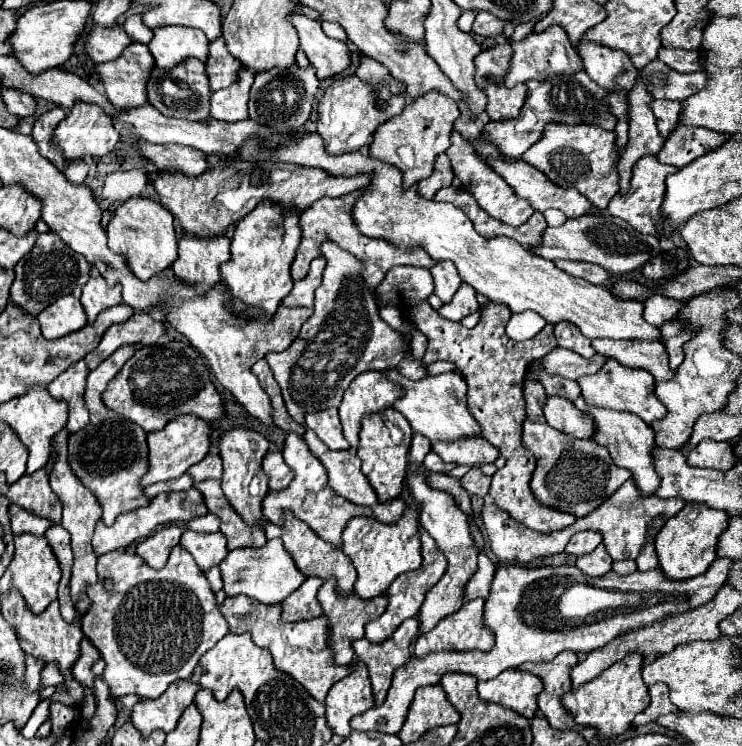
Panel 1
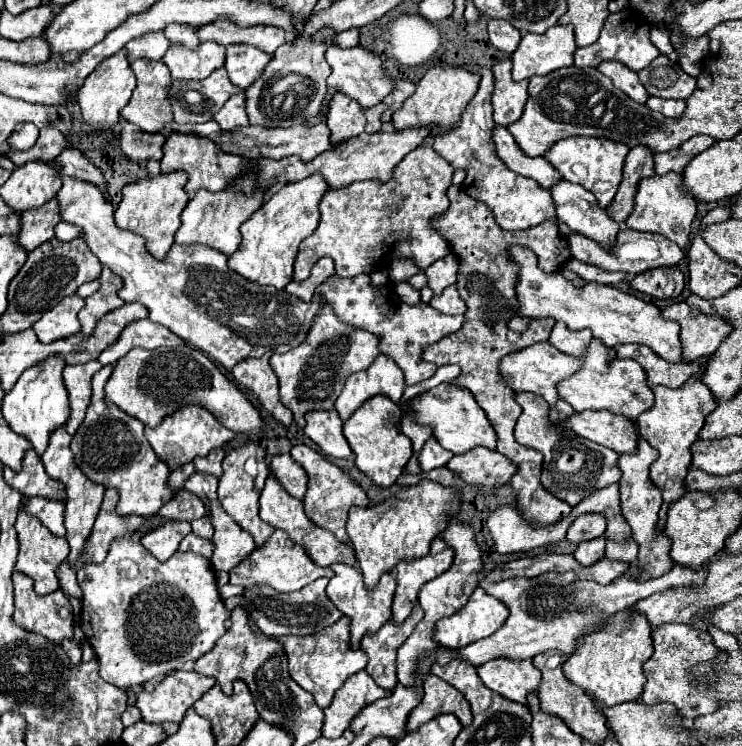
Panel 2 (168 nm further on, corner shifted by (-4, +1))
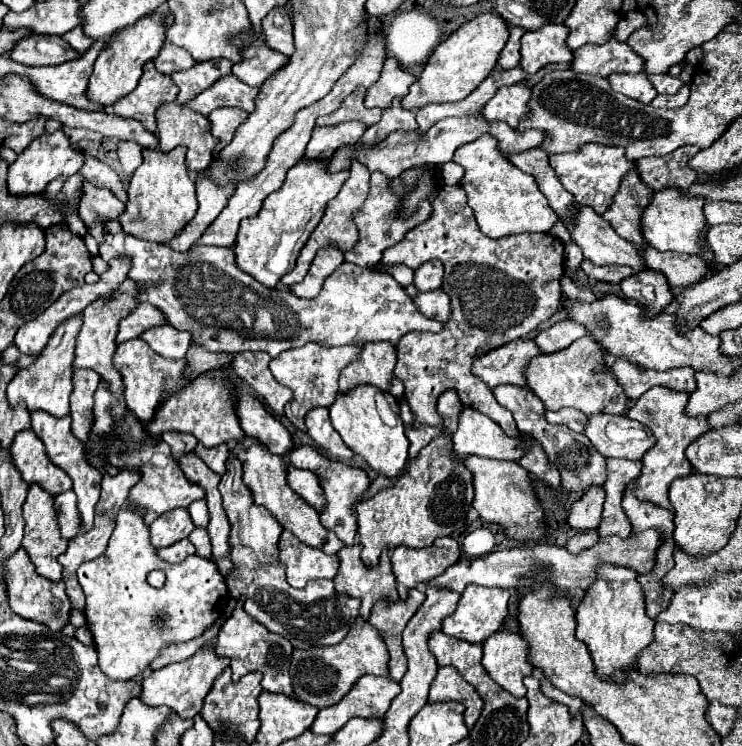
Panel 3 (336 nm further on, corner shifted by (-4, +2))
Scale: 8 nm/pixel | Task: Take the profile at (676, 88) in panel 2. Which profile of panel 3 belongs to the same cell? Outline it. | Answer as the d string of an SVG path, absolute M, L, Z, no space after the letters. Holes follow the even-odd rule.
M657 74L657 76L649 76L649 82L653 84L653 88L657 90L657 94L675 94L683 82L679 78L673 78L669 74Z

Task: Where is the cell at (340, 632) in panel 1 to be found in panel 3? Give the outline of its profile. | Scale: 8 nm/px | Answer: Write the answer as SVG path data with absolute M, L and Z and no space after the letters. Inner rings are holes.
M345 546L345 548L341 548L341 552L337 552L337 554L339 554L341 564L339 564L337 576L333 578L335 590L341 592L341 594L349 594L349 596L353 596L353 598L359 598L359 600L361 600L359 612L361 612L361 616L363 616L365 620L369 618L371 608L373 608L373 604L375 604L379 598L387 598L387 600L391 600L391 602L399 600L397 582L395 582L395 574L393 574L393 570L391 570L391 560L389 560L389 550L381 552L381 558L379 558L379 562L377 562L375 568L369 568L369 566L363 564L363 560L361 560L361 546Z

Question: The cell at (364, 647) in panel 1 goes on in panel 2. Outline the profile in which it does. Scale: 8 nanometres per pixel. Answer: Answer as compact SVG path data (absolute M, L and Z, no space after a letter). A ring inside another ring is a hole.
M415 605L413 613L405 619L405 623L385 623L377 633L365 635L361 639L361 649L367 653L369 663L365 671L375 679L375 683L387 691L391 691L397 685L395 677L395 659L397 649L407 641L409 633L413 633L415 625L421 621L423 609Z

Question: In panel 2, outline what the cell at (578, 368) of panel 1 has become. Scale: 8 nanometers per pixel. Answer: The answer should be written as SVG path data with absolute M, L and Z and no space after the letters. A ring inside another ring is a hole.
M537 343L531 345L529 349L511 353L507 357L503 357L499 371L501 375L509 381L509 385L521 393L521 391L531 391L537 393L541 397L545 397L545 401L549 401L549 405L555 405L555 387L561 379L573 375L577 369L581 369L581 359L579 357L569 357L567 353L561 353L559 349L553 349L553 345L549 343Z

